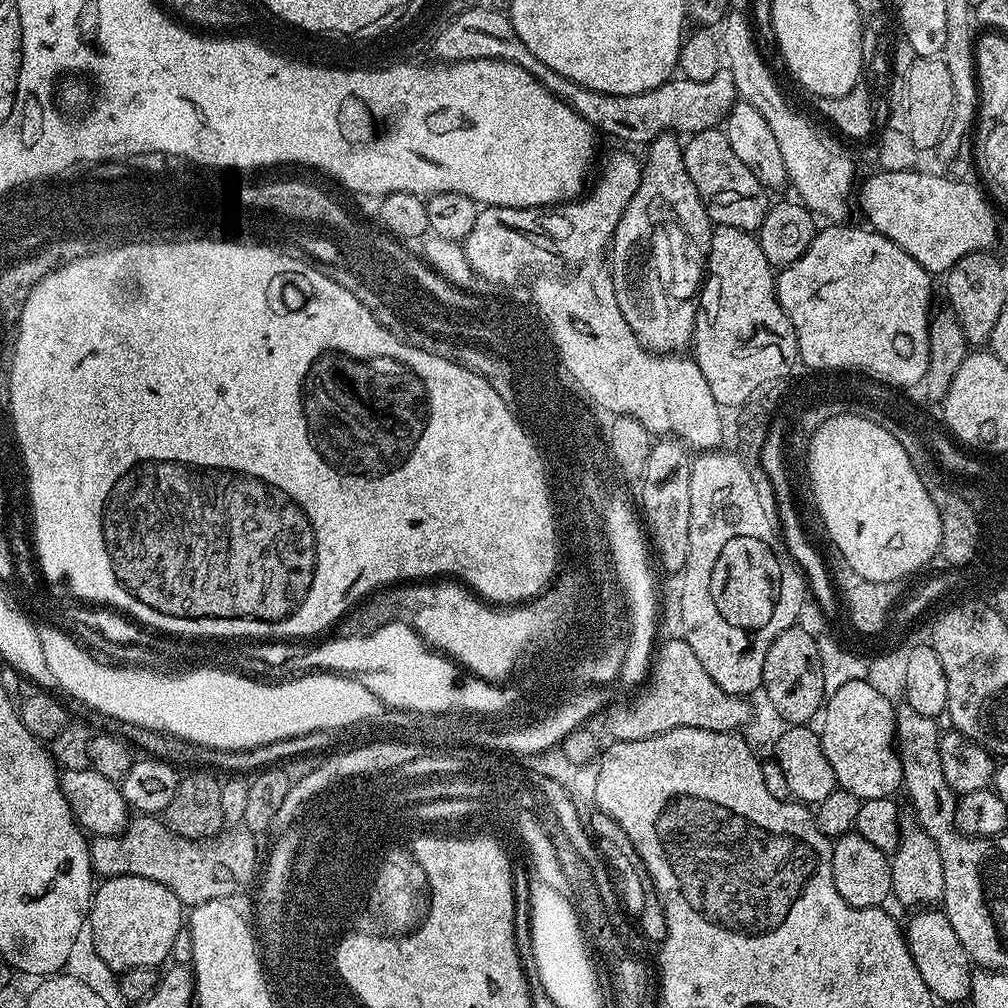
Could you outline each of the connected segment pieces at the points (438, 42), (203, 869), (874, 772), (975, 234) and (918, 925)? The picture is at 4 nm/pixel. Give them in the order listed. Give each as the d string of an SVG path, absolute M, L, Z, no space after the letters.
M477 6L458 13L456 17L436 33L434 47L443 53L444 56L472 56L476 60L505 60L511 64L522 66L533 78L538 82L542 82L542 86L546 86L546 90L553 92L559 100L566 101L579 116L586 118L586 122L590 122L592 127L599 133L604 135L605 132L606 135L613 136L616 140L625 140L628 144L647 146L651 144L655 136L660 136L666 130L675 128L684 134L701 132L707 128L720 128L727 121L734 105L738 103L734 78L732 77L732 73L727 70L718 71L712 78L706 81L690 81L685 78L673 78L667 80L662 86L658 86L654 90L643 92L642 94L619 96L618 94L595 92L586 86L575 84L573 80L566 79L562 74L558 74L558 70L550 70L550 66L546 66L546 62L539 60L526 46L526 42L522 42L522 38L518 38L511 19L503 11L491 6L485 6L485 8L483 6Z
M140 814L135 817L129 823L128 827L123 832L117 834L117 836L97 836L91 841L90 847L92 850L92 870L97 877L107 878L110 876L141 876L142 878L150 878L154 882L158 882L162 886L169 888L171 892L179 898L181 905L195 906L202 902L210 902L211 900L222 900L225 898L232 898L232 895L239 890L243 884L249 884L253 881L255 872L258 868L258 860L256 864L256 840L257 837L253 833L247 830L224 830L219 835L214 836L211 839L205 840L192 840L189 837L179 836L176 832L173 832L171 828L163 819L157 818L152 814Z
M867 679L846 682L827 697L818 731L822 750L826 750L826 759L829 760L837 785L842 790L854 794L863 802L874 798L889 798L895 788L901 787L904 775L900 765L900 754L896 747L896 709L893 701L878 694Z
M876 170L864 185L859 185L860 208L873 232L890 238L930 274L947 274L960 258L993 247L991 244L996 240L993 205L983 191L980 193L964 180L918 171Z
M920 910L906 924L908 949L914 958L914 966L918 966L918 974L922 974L922 982L932 991L937 1001L945 1000L948 1004L956 1004L959 1000L967 1001L972 994L972 973L974 965L968 959L962 942L958 942L958 934L954 934L954 926L944 917L940 910Z

